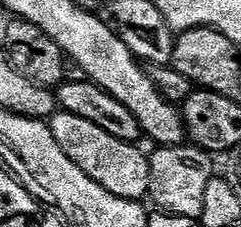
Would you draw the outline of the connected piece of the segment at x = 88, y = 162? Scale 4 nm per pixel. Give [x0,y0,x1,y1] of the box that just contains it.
[48,110,151,201]

